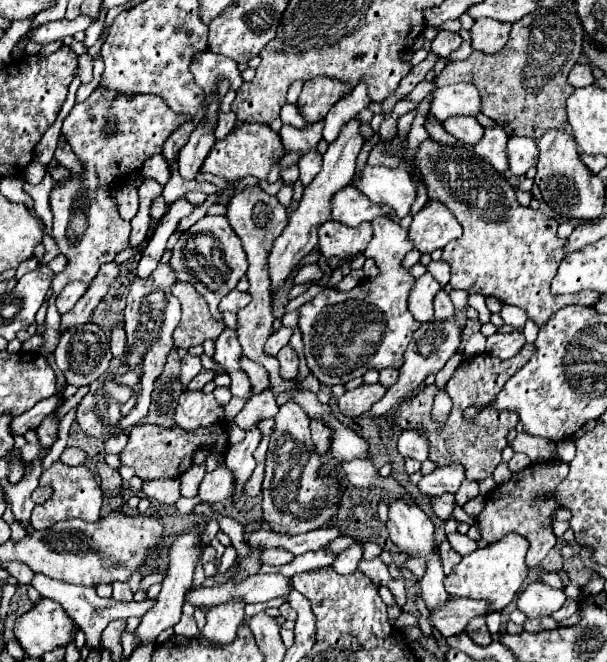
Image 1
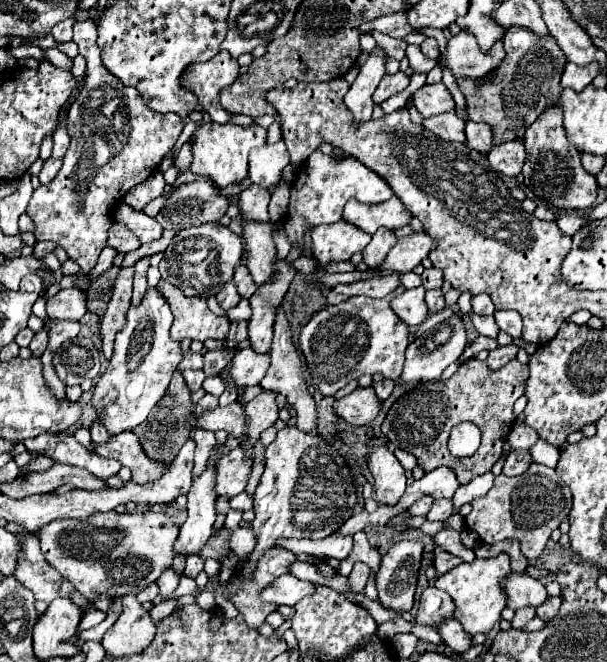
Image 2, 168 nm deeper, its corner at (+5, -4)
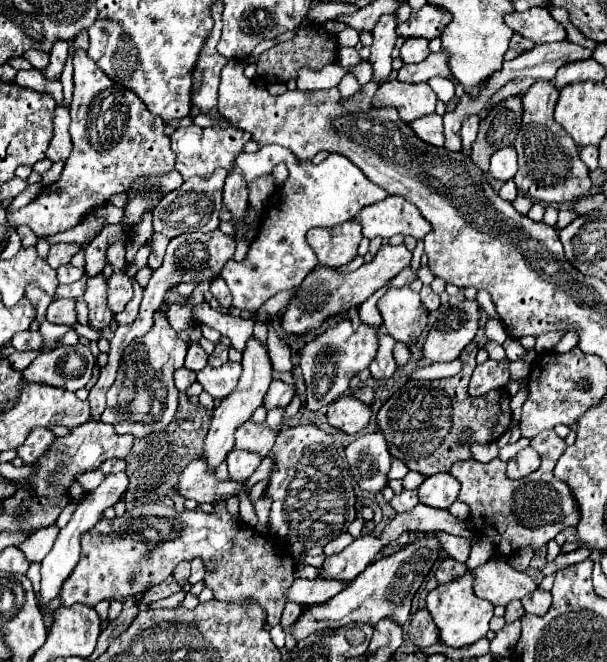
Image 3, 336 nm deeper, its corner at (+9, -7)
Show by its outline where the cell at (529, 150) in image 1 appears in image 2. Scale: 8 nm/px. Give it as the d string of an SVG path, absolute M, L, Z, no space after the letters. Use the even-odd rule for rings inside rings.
M512 140L503 142L499 146L495 146L487 158L489 164L495 172L505 174L505 176L517 176L521 174L523 162L525 162L525 144L522 140Z

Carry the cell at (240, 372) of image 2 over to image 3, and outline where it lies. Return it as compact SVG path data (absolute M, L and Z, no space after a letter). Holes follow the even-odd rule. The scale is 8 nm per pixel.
M225 363L217 369L207 365L197 373L197 381L213 399L223 399L235 389L235 383L239 381L239 371L241 363Z

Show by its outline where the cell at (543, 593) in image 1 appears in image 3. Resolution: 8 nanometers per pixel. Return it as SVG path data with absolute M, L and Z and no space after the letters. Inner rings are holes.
M491 559L469 571L473 579L473 591L477 597L487 599L493 605L507 605L513 599L529 597L537 585L535 581L523 573L513 569L505 561Z

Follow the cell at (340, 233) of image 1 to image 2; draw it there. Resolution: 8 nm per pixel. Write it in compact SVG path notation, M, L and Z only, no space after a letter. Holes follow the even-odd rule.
M345 220L315 226L311 236L313 256L321 262L321 266L327 266L329 262L349 260L355 252L361 252L371 240L367 232L355 228L353 224L347 224Z

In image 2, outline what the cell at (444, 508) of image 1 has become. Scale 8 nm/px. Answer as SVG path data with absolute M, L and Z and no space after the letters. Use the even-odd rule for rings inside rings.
M423 496L413 506L409 506L409 514L411 516L427 516L427 512L431 510L431 504L433 504L433 498L431 496Z

